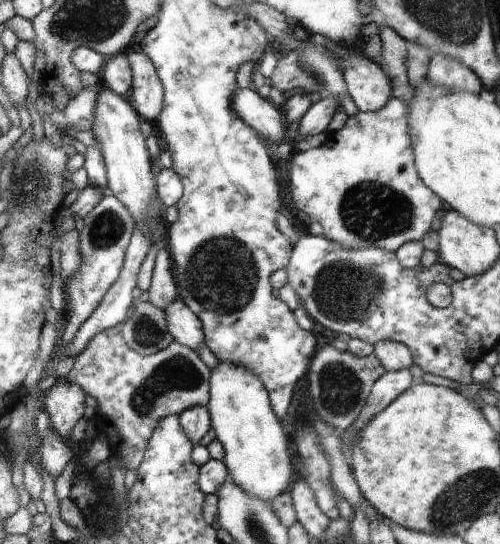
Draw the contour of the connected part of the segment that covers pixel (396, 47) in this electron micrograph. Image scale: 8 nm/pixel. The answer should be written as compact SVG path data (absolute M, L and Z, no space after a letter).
M385 25L379 27L379 35L382 41L381 66L385 67L385 71L389 71L389 75L393 75L393 79L397 79L397 95L393 96L402 98L406 103L409 103L413 98L414 91L408 82L407 66L405 65L406 40L395 33L392 27Z

